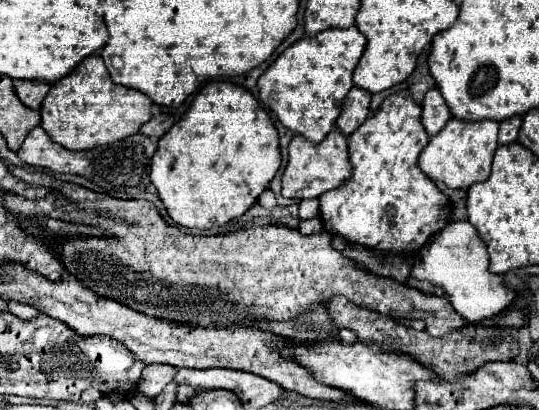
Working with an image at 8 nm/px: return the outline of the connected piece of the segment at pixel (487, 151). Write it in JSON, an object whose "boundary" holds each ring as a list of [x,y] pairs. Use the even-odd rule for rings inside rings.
{"boundary":[[[451,117],[447,125],[435,137],[431,137],[429,145],[419,157],[419,167],[427,177],[445,183],[451,189],[467,189],[477,181],[485,181],[491,173],[491,161],[495,149],[499,147],[497,131],[499,131],[499,123],[495,121],[471,123]]]}

